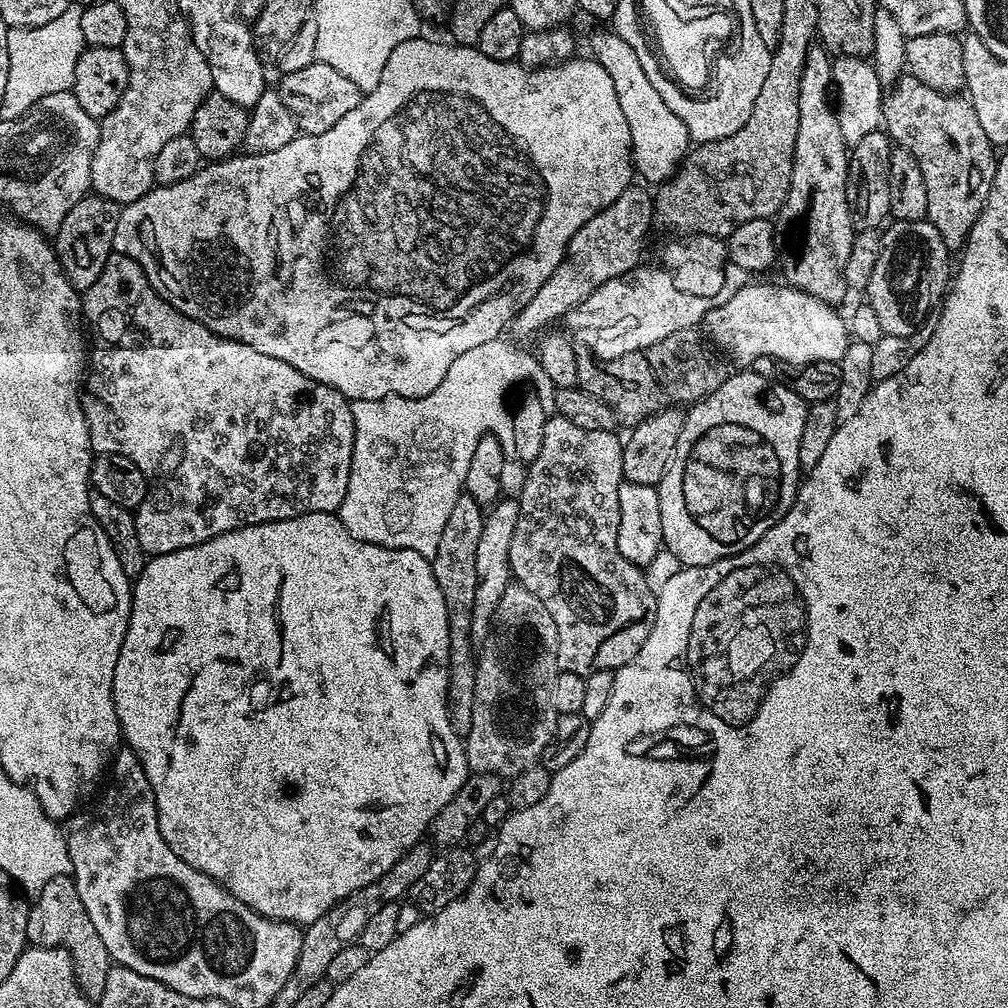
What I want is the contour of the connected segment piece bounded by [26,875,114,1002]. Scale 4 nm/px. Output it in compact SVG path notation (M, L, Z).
M71 875L50 878L44 889L35 893L33 900L36 901L31 901L26 922L28 944L37 948L64 948L72 959L80 991L89 1000L99 1001L102 990L106 990L106 974L110 974L114 961L106 950L106 942L102 942L98 930L94 930L94 922L90 922L82 898L78 898L76 881Z

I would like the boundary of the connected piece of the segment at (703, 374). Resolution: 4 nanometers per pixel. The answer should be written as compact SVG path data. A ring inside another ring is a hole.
M696 328L678 330L678 334L670 334L670 338L662 338L662 342L654 342L654 346L646 348L646 354L654 360L658 376L662 378L662 384L666 384L658 392L646 390L646 394L628 394L620 384L616 388L614 386L608 388L608 376L594 366L594 361L597 359L595 355L580 354L576 357L579 387L594 396L604 394L614 404L613 413L621 425L635 426L667 408L691 406L698 400L705 400L707 396L714 394L714 390L718 390L718 386L722 386L722 382L726 382L726 378L730 375L729 365L709 347L705 337ZM648 392L650 392L650 398L648 398Z

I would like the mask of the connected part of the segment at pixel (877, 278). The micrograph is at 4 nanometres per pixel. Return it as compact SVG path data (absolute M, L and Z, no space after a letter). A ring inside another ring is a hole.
M926 218L914 222L898 220L883 229L878 263L874 265L874 274L870 274L866 289L866 302L874 306L874 314L878 314L878 323L884 335L914 334L914 330L920 328L920 323L933 315L950 287L948 256L950 249L942 242L942 234L938 234L938 230L934 230Z

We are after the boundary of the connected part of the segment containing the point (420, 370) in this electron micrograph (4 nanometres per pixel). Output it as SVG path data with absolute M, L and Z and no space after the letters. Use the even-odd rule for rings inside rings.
M417 38L402 42L402 46L398 50L394 50L394 54L390 58L386 58L384 80L378 82L378 86L374 90L364 94L360 104L355 106L350 114L346 114L344 121L348 123L348 184L344 187L344 192L338 193L336 200L332 200L332 209L328 212L329 221L324 226L323 246L316 244L316 228L300 228L300 244L284 244L284 236L292 236L292 220L284 220L284 156L233 154L226 160L205 163L193 176L186 178L182 182L154 186L142 198L123 205L118 218L118 230L114 230L113 249L119 255L128 256L134 262L138 262L138 266L142 266L146 278L152 283L152 289L182 314L194 318L199 324L204 324L214 334L225 336L228 340L237 340L246 346L254 346L254 350L259 350L262 354L270 354L270 358L278 358L282 362L294 366L304 376L309 376L320 384L330 386L336 392L343 394L350 402L353 400L377 400L378 398L398 395L413 400L415 396L425 396L434 390L438 390L442 378L446 378L446 370L450 366L454 366L452 356L458 356L460 348L466 349L460 336L450 338L450 320L458 310L458 302L463 303L464 306L474 304L474 298L480 298L478 296L478 288L483 283L489 284L492 282L492 292L484 292L484 300L506 300L510 306L524 308L528 298L538 294L538 290L542 290L544 280L550 278L550 274L554 274L554 270L558 270L558 266L568 249L570 238L574 238L574 234L578 230L582 230L582 226L586 222L590 222L590 218L594 218L594 214L598 214L606 206L610 206L610 202L614 202L614 198L618 198L618 194L622 194L630 187L633 183L632 178L634 179L634 167L630 128L626 124L625 115L622 114L621 103L618 102L618 94L615 93L613 79L610 78L610 75L595 59L576 60L577 58L569 58L542 68L526 70L524 65L519 62L510 60L498 62L494 58L486 58L486 54L482 54L479 47L476 46L461 46L455 42L439 44L436 40L424 39ZM418 310L422 314L427 314L430 318L422 318L422 322L420 322L420 326L418 326L418 330L414 334L412 332L412 322L418 318Z

